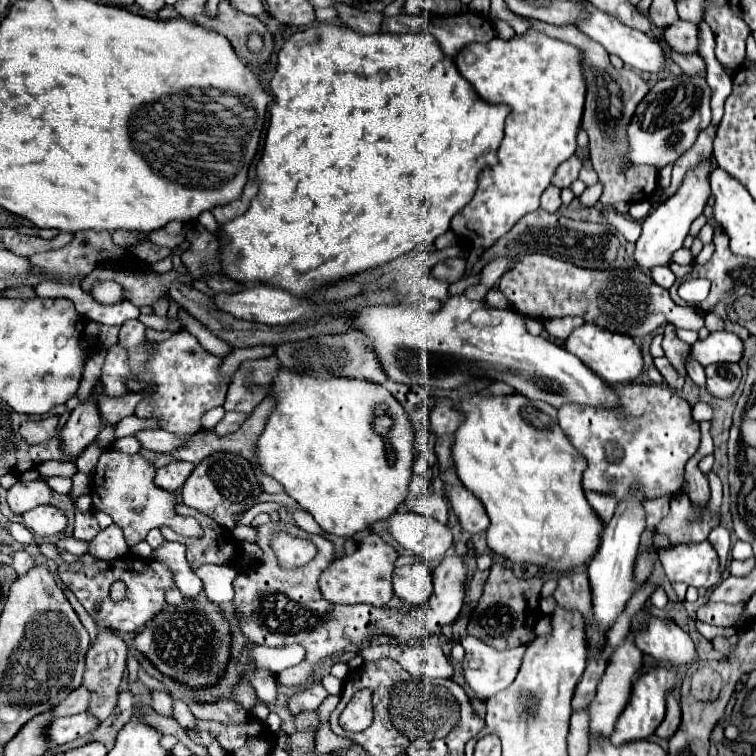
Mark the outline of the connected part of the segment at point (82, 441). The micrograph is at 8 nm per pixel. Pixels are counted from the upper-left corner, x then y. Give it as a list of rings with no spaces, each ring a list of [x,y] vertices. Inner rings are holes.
[[[92,396],[90,402],[78,404],[78,408],[70,414],[66,426],[60,432],[62,454],[66,454],[64,462],[76,462],[76,458],[90,444],[94,444],[100,428],[102,428],[102,420],[98,414],[96,398]]]

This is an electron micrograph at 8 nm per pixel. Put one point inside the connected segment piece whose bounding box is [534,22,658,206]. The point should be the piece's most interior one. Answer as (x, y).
(612, 97)

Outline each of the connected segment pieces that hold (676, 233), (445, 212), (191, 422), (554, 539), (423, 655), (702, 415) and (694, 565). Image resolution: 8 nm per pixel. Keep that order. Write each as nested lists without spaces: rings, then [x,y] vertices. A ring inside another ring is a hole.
[[[702,158],[694,168],[690,168],[686,172],[678,192],[674,196],[670,196],[666,202],[662,202],[660,206],[656,206],[646,216],[646,220],[642,222],[642,234],[636,242],[636,252],[634,252],[634,260],[636,260],[638,268],[642,268],[644,272],[650,272],[652,266],[666,266],[666,264],[670,264],[672,252],[682,248],[682,242],[688,236],[690,224],[704,212],[704,206],[706,206],[708,198],[712,196],[710,180],[708,180],[710,170],[712,170],[710,158]]]
[[[318,22],[302,32],[294,32],[282,46],[278,54],[278,68],[270,82],[274,104],[270,108],[270,126],[264,142],[264,154],[258,162],[260,192],[250,204],[248,212],[224,224],[224,234],[228,236],[228,246],[222,246],[222,266],[226,274],[242,284],[266,282],[268,286],[284,288],[296,296],[312,296],[326,282],[336,278],[346,278],[356,272],[364,272],[378,264],[390,262],[418,244],[434,244],[434,240],[450,228],[450,220],[460,212],[474,196],[478,174],[496,164],[496,150],[504,138],[504,120],[510,108],[504,104],[484,102],[472,88],[472,84],[458,72],[454,58],[442,54],[438,40],[430,32],[416,34],[360,34],[340,24]]]
[[[180,330],[172,334],[168,340],[154,346],[154,354],[150,354],[148,362],[140,362],[140,354],[136,346],[130,348],[128,338],[128,354],[130,354],[130,378],[126,378],[126,386],[130,392],[144,394],[146,398],[136,406],[134,416],[138,418],[154,418],[162,430],[170,430],[178,434],[178,438],[186,438],[186,434],[194,434],[202,430],[202,416],[222,406],[226,400],[226,392],[230,386],[228,376],[220,376],[218,368],[222,358],[206,352],[198,338],[188,330]]]
[[[466,394],[466,398],[460,402],[458,410],[464,412],[464,422],[462,426],[456,430],[456,442],[454,442],[454,462],[456,462],[456,470],[458,470],[458,478],[462,480],[462,484],[472,490],[484,504],[488,518],[490,518],[490,526],[486,532],[486,540],[488,540],[488,548],[512,562],[526,562],[526,564],[536,564],[538,568],[548,568],[552,572],[570,572],[582,566],[588,566],[590,558],[596,554],[598,546],[600,546],[600,534],[604,530],[604,522],[600,520],[600,516],[594,512],[594,508],[588,504],[584,490],[582,490],[582,472],[586,470],[586,458],[582,458],[582,454],[578,454],[578,450],[574,450],[574,446],[570,444],[570,440],[566,438],[566,434],[562,432],[562,428],[558,426],[558,410],[552,408],[546,402],[540,400],[528,400],[526,396],[482,396],[482,394]]]
[[[418,642],[418,644],[368,644],[362,648],[362,658],[366,662],[378,658],[392,658],[396,660],[406,672],[414,676],[428,676],[428,678],[452,678],[454,666],[450,658],[442,652],[440,646]]]
[[[696,404],[694,408],[692,408],[692,422],[696,422],[696,424],[700,424],[700,422],[704,422],[704,420],[710,420],[712,418],[712,408],[708,406],[708,404]]]
[[[708,540],[662,550],[660,562],[670,582],[684,582],[696,588],[712,588],[722,580],[718,572],[718,554]]]

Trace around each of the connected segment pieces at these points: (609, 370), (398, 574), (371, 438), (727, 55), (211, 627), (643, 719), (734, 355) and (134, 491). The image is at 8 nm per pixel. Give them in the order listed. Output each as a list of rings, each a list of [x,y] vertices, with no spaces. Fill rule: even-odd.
[[[582,324],[580,328],[576,328],[570,334],[570,338],[566,342],[562,342],[562,346],[566,350],[570,350],[572,354],[576,354],[588,368],[598,372],[608,384],[634,382],[640,376],[642,368],[644,368],[640,346],[630,336],[622,336],[622,334],[612,334],[608,330],[600,330],[594,324]]]
[[[422,562],[396,568],[392,584],[394,584],[394,594],[402,600],[402,604],[412,608],[426,604],[426,600],[432,594],[432,574]]]
[[[286,368],[280,370],[278,378],[276,378],[276,384],[272,386],[270,394],[276,398],[278,406],[276,410],[272,412],[272,416],[268,418],[266,422],[266,428],[262,432],[262,436],[258,438],[258,460],[260,460],[260,466],[264,468],[266,474],[270,474],[274,480],[278,480],[282,486],[284,486],[284,492],[296,500],[306,512],[310,512],[314,516],[314,520],[318,522],[318,526],[328,532],[328,534],[334,534],[334,536],[342,536],[342,538],[350,538],[354,536],[354,532],[364,532],[364,530],[370,530],[370,526],[378,520],[386,520],[390,514],[394,514],[398,510],[398,506],[406,500],[408,496],[408,486],[410,486],[410,476],[412,476],[412,464],[414,464],[414,450],[412,450],[412,440],[414,440],[414,432],[412,432],[412,426],[408,422],[408,414],[404,418],[404,408],[400,406],[400,402],[388,392],[384,390],[382,386],[378,384],[372,384],[372,382],[364,382],[364,380],[350,380],[350,378],[314,378],[314,376],[306,376],[306,374],[294,374]],[[376,410],[384,410],[386,416],[390,416],[394,422],[392,422],[392,428],[390,428],[390,446],[388,442],[376,434],[374,430],[374,420],[376,420]]]
[[[708,6],[704,22],[714,30],[718,62],[738,68],[746,54],[746,38],[750,34],[748,24],[732,12],[730,6]]]
[[[204,590],[196,598],[184,598],[182,606],[166,606],[158,618],[152,618],[132,640],[132,646],[144,654],[158,672],[188,686],[190,690],[218,684],[230,662],[232,630],[224,612],[206,598]]]
[[[652,668],[646,674],[638,676],[632,688],[632,698],[628,702],[628,706],[624,708],[624,712],[620,714],[616,728],[610,736],[610,740],[614,742],[614,746],[618,744],[626,744],[632,740],[644,740],[650,734],[654,734],[654,730],[660,726],[660,722],[664,720],[664,712],[666,712],[666,694],[672,690],[672,684],[676,684],[676,674],[672,670],[666,668]]]
[[[712,332],[706,340],[698,340],[690,354],[694,360],[698,360],[702,366],[718,364],[718,362],[740,362],[744,352],[744,342],[730,332]]]
[[[104,450],[98,460],[96,472],[92,476],[92,492],[90,492],[92,508],[108,514],[114,520],[114,524],[122,528],[128,546],[142,542],[152,528],[162,528],[162,526],[168,526],[176,534],[188,538],[200,538],[202,526],[194,518],[186,518],[174,512],[176,496],[154,486],[152,482],[154,474],[156,468],[140,454],[122,454],[116,450]]]

